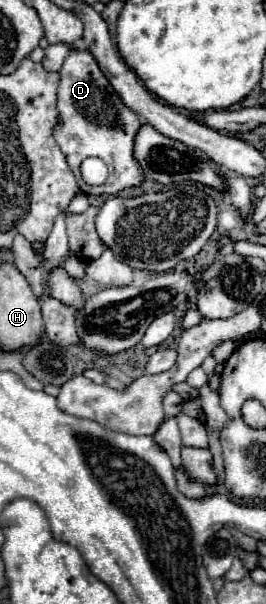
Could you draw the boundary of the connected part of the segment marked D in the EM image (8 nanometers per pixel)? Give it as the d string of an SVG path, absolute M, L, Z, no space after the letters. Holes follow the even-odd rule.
M72 50L60 68L58 86L58 124L54 138L66 156L70 170L78 176L78 186L86 194L118 194L120 190L140 186L144 174L140 162L134 158L134 138L142 126L140 116L122 104L120 96L100 72L94 56L88 50ZM88 156L98 156L108 166L108 180L100 186L88 186L80 178L80 162Z

